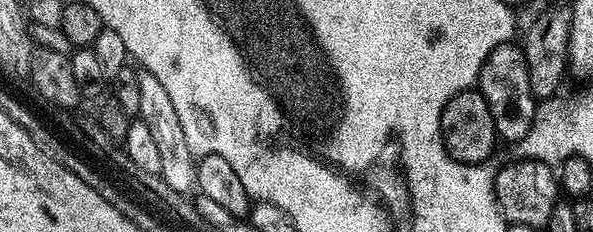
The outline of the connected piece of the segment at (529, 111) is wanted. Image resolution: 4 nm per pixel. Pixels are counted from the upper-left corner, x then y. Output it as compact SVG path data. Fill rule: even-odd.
M507 43L490 54L490 58L480 71L476 88L484 95L488 111L492 111L492 123L499 138L503 142L505 140L525 142L534 125L536 98L532 91L532 83L528 79L528 63L521 44Z

